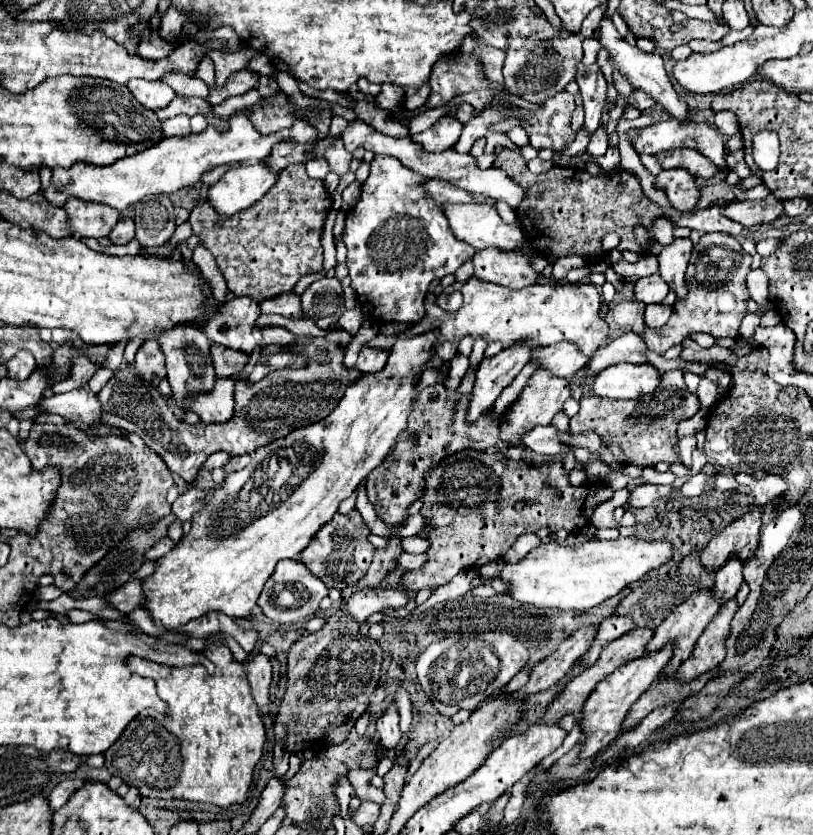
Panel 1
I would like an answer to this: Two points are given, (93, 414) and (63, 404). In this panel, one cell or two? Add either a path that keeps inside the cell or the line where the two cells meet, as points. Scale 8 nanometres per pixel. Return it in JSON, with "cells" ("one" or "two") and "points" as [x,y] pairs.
{"cells":"one","points":[[78,409]]}

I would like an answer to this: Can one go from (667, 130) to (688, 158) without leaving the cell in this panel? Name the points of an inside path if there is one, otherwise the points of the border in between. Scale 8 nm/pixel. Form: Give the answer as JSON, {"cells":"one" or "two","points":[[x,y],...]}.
{"cells":"two","points":[[657,156],[658,153],[672,149],[695,149],[702,153],[703,156],[706,156],[712,163],[715,163],[720,170]]}

